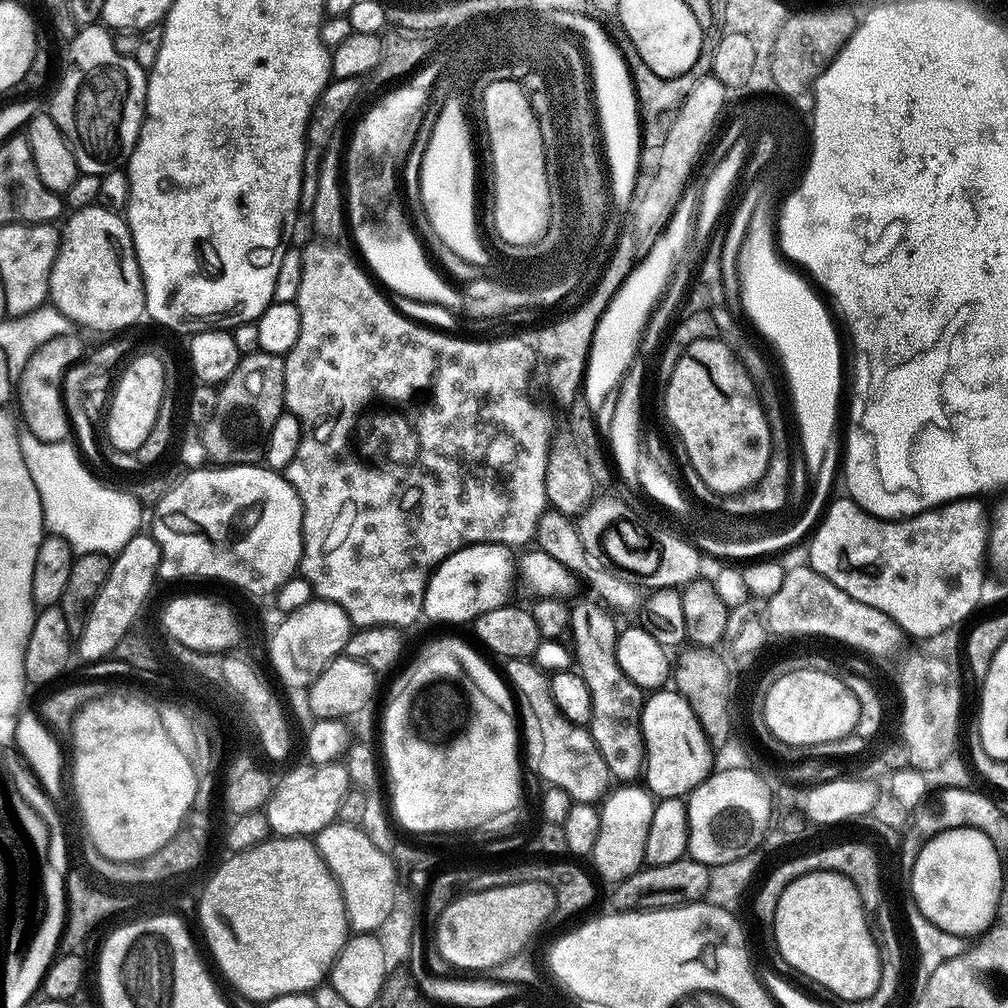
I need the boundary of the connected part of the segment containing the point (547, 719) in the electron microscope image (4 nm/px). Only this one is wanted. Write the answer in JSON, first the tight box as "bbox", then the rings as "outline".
{"bbox":[503,656,610,804],"outline":[[[519,656],[513,660],[505,659],[503,664],[505,672],[503,675],[506,677],[507,683],[515,691],[516,688],[520,691],[521,697],[519,696],[519,699],[521,701],[524,699],[528,703],[528,708],[532,711],[533,718],[536,719],[536,728],[540,731],[540,776],[545,780],[544,784],[560,787],[573,802],[596,804],[609,791],[610,773],[591,732],[583,724],[570,722],[570,718],[566,718],[566,714],[562,714],[562,710],[558,710],[558,706],[552,697],[552,682],[549,673],[538,667],[535,659]]]}

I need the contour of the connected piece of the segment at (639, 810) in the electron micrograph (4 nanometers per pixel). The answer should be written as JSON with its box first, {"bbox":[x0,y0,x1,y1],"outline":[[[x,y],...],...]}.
{"bbox":[590,782,656,882],"outline":[[[624,782],[616,787],[603,797],[599,805],[598,842],[594,842],[594,850],[590,857],[590,864],[593,864],[591,867],[601,881],[604,879],[619,882],[642,867],[646,834],[650,830],[650,818],[656,809],[656,800],[647,787],[636,782]]]}

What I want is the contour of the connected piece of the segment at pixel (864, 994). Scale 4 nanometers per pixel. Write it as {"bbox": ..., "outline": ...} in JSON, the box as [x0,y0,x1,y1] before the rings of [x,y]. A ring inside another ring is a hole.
{"bbox":[770,872,880,1001],"outline":[[[811,872],[789,882],[778,898],[770,935],[776,939],[780,960],[785,960],[801,977],[813,980],[813,985],[825,988],[828,994],[836,995],[837,1001],[870,998],[878,990],[880,978],[879,946],[871,936],[870,916],[864,911],[858,898],[858,890],[842,874]]]}

